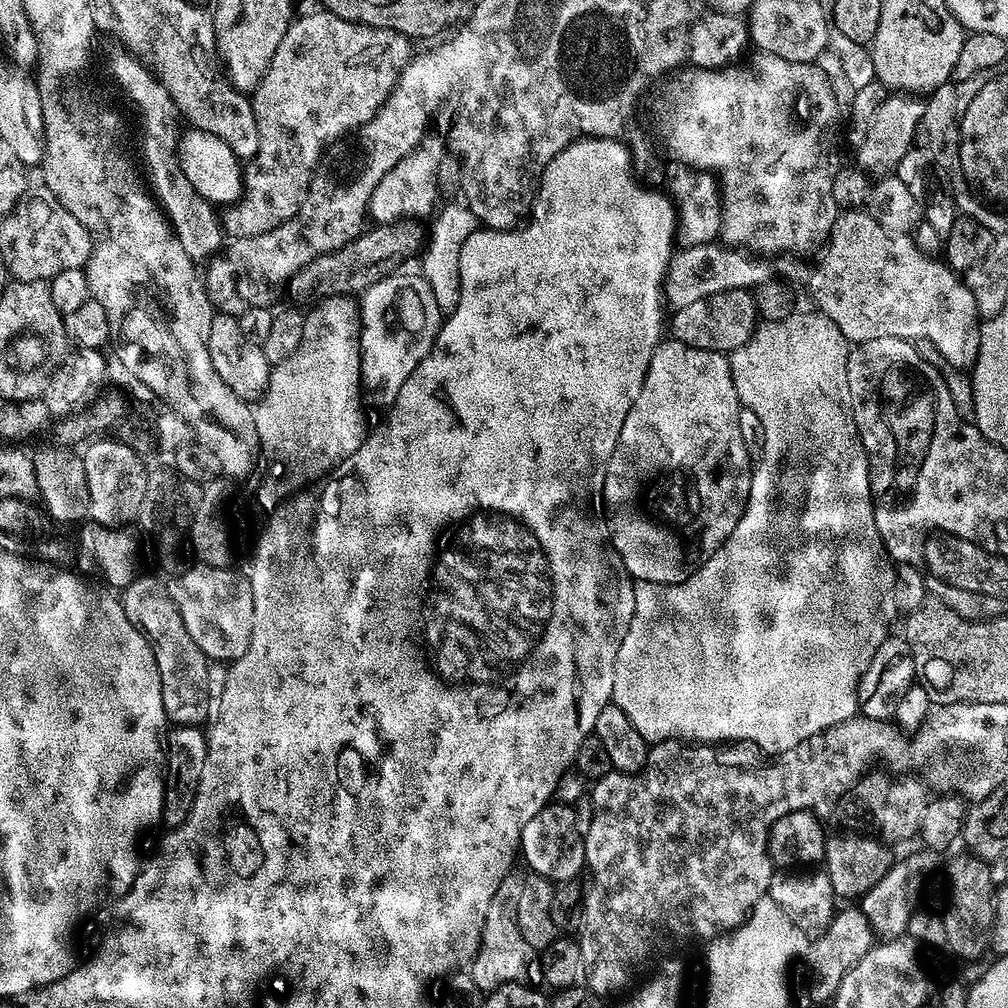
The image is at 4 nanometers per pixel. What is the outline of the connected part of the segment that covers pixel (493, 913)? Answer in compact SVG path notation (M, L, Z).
M509 874L498 886L494 898L484 911L484 923L480 930L480 948L470 961L470 975L474 986L487 994L504 984L523 984L532 972L532 963L537 963L538 952L522 938L518 930L518 898L522 898L524 880Z

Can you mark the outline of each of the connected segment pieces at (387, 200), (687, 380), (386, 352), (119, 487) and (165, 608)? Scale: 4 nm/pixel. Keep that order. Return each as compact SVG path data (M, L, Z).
M425 135L424 139L393 166L392 169L374 186L372 197L368 200L367 215L376 219L377 225L395 224L397 222L412 222L418 217L433 215L437 207L438 193L436 190L436 175L438 162L446 154L446 140L443 135Z
M668 338L654 350L650 358L650 366L644 375L642 386L626 414L626 422L622 422L622 434L618 434L618 442L614 446L614 454L606 466L606 478L602 499L608 507L608 524L612 527L610 532L610 547L617 556L623 571L631 576L633 581L645 580L655 584L674 585L680 584L692 572L696 571L701 564L714 554L722 546L726 538L738 526L738 522L744 513L744 504L748 501L748 491L752 481L754 467L753 457L749 456L746 446L742 446L742 434L738 431L738 410L742 407L732 371L728 365L728 356L723 352L711 352L702 350L698 346L686 346L682 342Z
M423 275L416 276L384 276L376 280L358 300L358 345L360 348L360 382L365 389L376 392L380 388L380 396L384 402L390 402L398 394L402 382L410 378L418 362L432 349L436 335L442 323L442 310L424 281Z
M116 438L95 440L93 439L87 445L89 448L82 452L86 490L90 490L88 516L94 524L131 525L140 515L142 498L146 498L148 489L150 473L144 469L145 461L135 450L123 445Z
M137 575L119 593L118 603L130 618L130 622L146 638L154 658L158 662L158 678L162 682L162 706L164 715L173 725L203 725L210 716L210 697L208 694L209 659L204 651L190 638L182 623L182 614L168 593L167 583L156 576Z

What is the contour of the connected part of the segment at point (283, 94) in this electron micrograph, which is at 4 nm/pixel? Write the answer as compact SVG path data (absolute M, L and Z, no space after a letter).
M315 11L301 20L300 17L293 19L288 25L282 42L278 42L278 50L274 50L274 58L270 58L266 74L260 79L255 92L251 93L252 110L260 135L260 150L254 161L256 173L247 177L238 202L233 203L227 209L229 212L222 216L225 233L257 236L266 230L274 230L295 216L300 200L308 189L308 181L317 171L320 151L327 144L342 139L347 132L355 133L372 120L392 92L400 72L408 65L410 40L401 32L371 28L338 18L332 12Z

